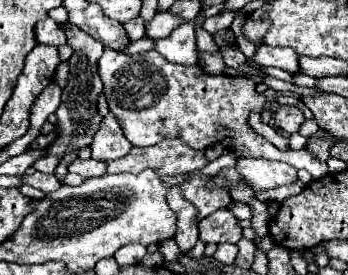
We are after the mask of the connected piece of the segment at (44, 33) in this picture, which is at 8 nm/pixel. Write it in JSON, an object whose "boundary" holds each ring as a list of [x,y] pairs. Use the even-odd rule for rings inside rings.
{"boundary":[[[45,18],[45,20],[39,20],[35,24],[35,40],[39,44],[49,44],[49,46],[63,46],[67,40],[65,40],[65,32],[59,28],[59,24],[51,18]]]}

